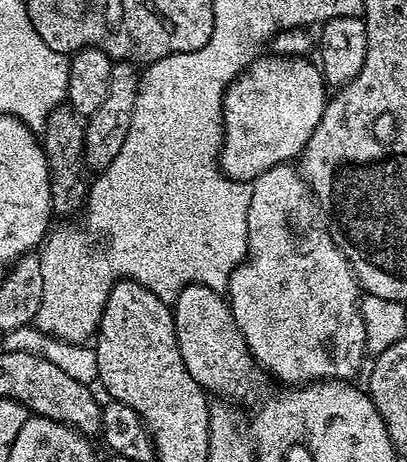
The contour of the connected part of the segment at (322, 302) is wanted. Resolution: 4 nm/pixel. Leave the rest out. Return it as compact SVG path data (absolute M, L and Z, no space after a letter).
M291 163L278 164L273 168L266 169L261 176L256 177L251 181L252 185L252 197L250 198L250 210L248 211L248 255L243 262L232 271L232 277L228 280L228 287L226 289L226 299L232 309L232 316L236 320L238 330L242 334L242 338L248 344L248 349L252 352L252 359L257 365L260 364L268 372L273 372L278 379L281 380L281 385L284 386L299 386L301 384L307 384L314 380L347 380L353 379L352 375L359 370L364 364L364 356L366 357L366 330L364 329L364 317L362 315L362 289L356 282L356 275L352 273L352 268L348 265L347 258L342 254L342 250L336 247L336 237L330 231L329 225L326 223L325 217L322 215L322 209L316 200L316 196L312 193L312 187L304 181L303 176Z

